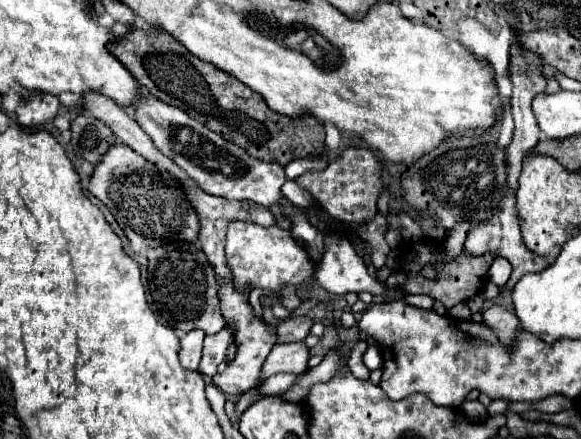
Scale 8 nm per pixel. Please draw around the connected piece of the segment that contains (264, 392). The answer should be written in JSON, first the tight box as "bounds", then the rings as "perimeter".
{"bounds":[258,374,298,396],"perimeter":[[[276,374],[276,376],[268,378],[268,380],[264,382],[264,386],[260,386],[258,394],[260,394],[260,396],[276,396],[276,394],[280,394],[280,392],[286,392],[296,378],[298,378],[298,376],[292,376],[292,374]]]}

